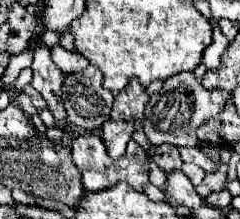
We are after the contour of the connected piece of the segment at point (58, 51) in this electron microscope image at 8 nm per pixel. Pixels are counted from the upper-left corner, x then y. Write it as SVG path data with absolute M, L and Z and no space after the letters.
M53 45L51 47L51 55L53 55L55 65L63 73L75 73L75 71L81 71L81 69L85 69L89 65L89 61L79 51L67 51L61 45Z

